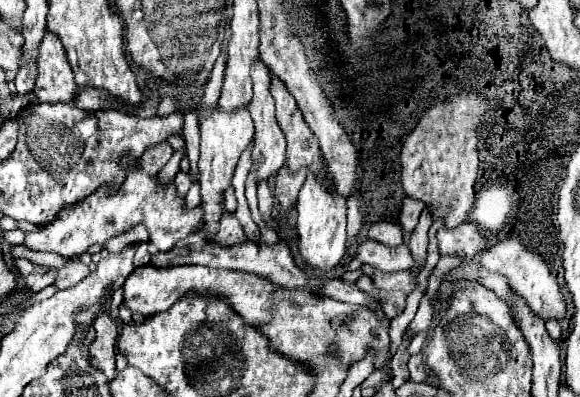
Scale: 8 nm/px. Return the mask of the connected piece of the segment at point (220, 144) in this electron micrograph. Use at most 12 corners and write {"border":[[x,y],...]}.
{"border":[[246,108],[200,120],[200,196],[206,236],[252,142]]}

